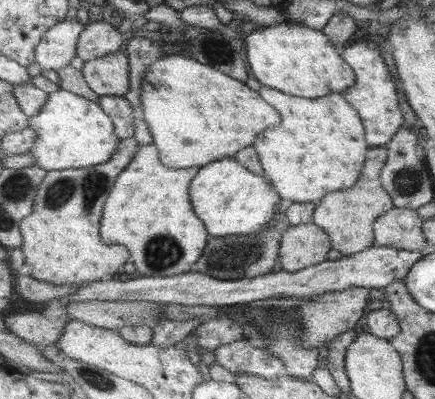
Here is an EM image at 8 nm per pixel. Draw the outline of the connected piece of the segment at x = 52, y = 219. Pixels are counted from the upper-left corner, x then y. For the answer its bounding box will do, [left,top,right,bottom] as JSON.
[21,138,139,285]

